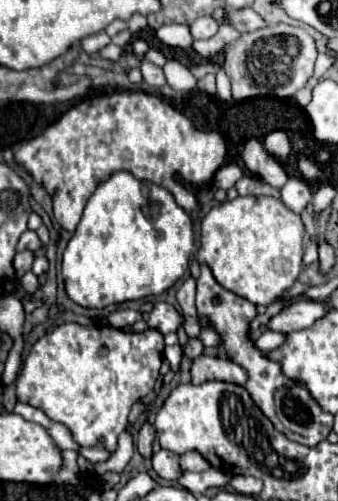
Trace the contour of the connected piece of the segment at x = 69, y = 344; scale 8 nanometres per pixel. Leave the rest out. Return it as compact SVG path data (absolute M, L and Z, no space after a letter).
M62 323L52 333L46 333L32 345L24 367L16 379L16 395L18 401L42 409L52 421L64 423L70 429L72 439L80 447L94 447L102 439L106 451L114 453L118 449L118 435L126 429L132 405L138 399L146 397L156 385L162 357L164 335L156 329L146 329L142 333L126 333L108 325L82 327L78 323Z

